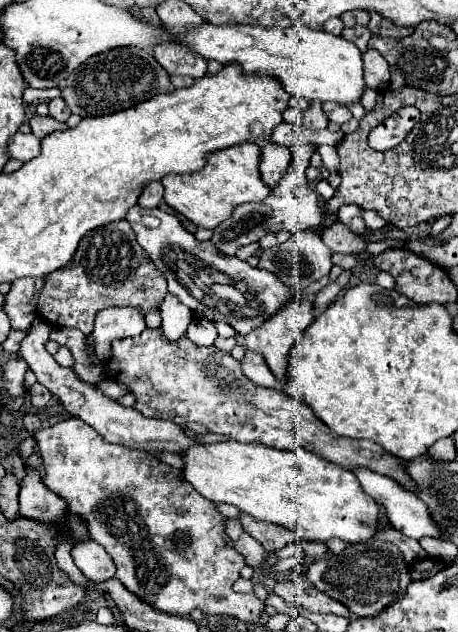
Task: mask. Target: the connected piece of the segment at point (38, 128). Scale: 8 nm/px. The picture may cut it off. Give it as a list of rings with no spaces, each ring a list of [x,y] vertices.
[[[42,115],[32,117],[32,119],[30,119],[30,127],[32,127],[32,133],[34,133],[36,137],[40,137],[40,139],[44,139],[46,135],[50,135],[50,133],[54,133],[54,131],[64,131],[64,129],[68,129],[66,123],[60,123],[60,121],[56,121],[56,119],[52,119],[52,117],[42,117]]]

